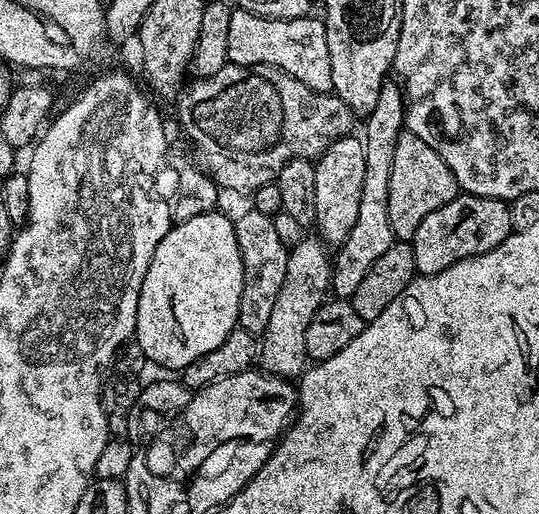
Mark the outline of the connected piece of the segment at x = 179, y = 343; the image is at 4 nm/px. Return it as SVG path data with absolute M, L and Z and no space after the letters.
M216 210L178 221L165 234L165 238L157 242L157 250L153 250L153 262L149 262L149 270L145 270L141 294L137 298L137 322L133 337L152 365L160 364L163 368L176 370L187 368L197 362L197 358L209 354L209 350L217 350L217 346L221 346L221 342L225 342L225 338L229 338L238 325L243 263L241 250L237 246L235 220L221 213Z

